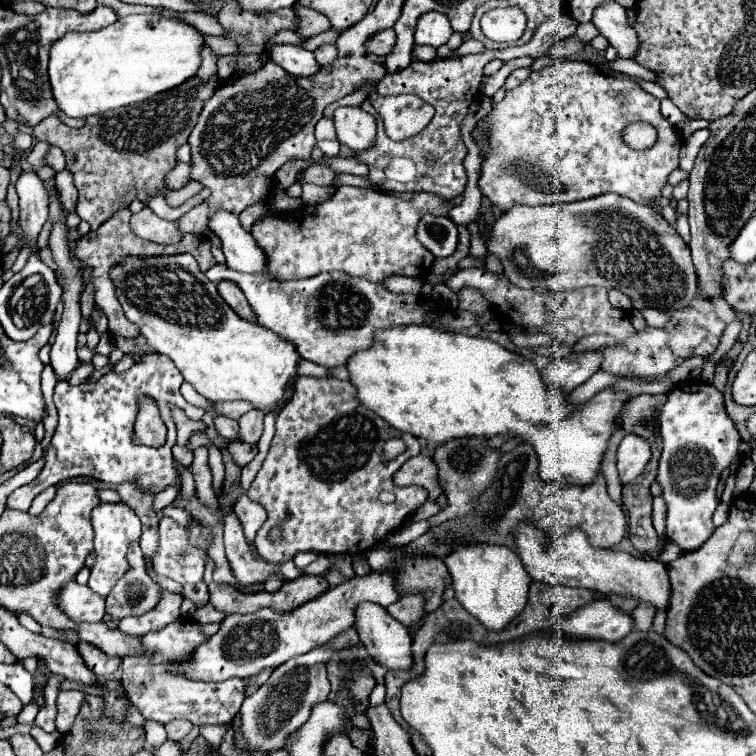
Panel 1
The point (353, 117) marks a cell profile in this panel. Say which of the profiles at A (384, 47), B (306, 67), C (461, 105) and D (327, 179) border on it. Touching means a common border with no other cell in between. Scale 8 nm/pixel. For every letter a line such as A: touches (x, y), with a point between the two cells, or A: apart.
A: apart
B: apart
C: touches (376, 129)
D: apart

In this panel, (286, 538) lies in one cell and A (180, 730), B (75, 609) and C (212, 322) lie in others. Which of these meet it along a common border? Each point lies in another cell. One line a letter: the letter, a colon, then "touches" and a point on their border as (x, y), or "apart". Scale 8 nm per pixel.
A: apart
B: apart
C: touches (291, 396)

